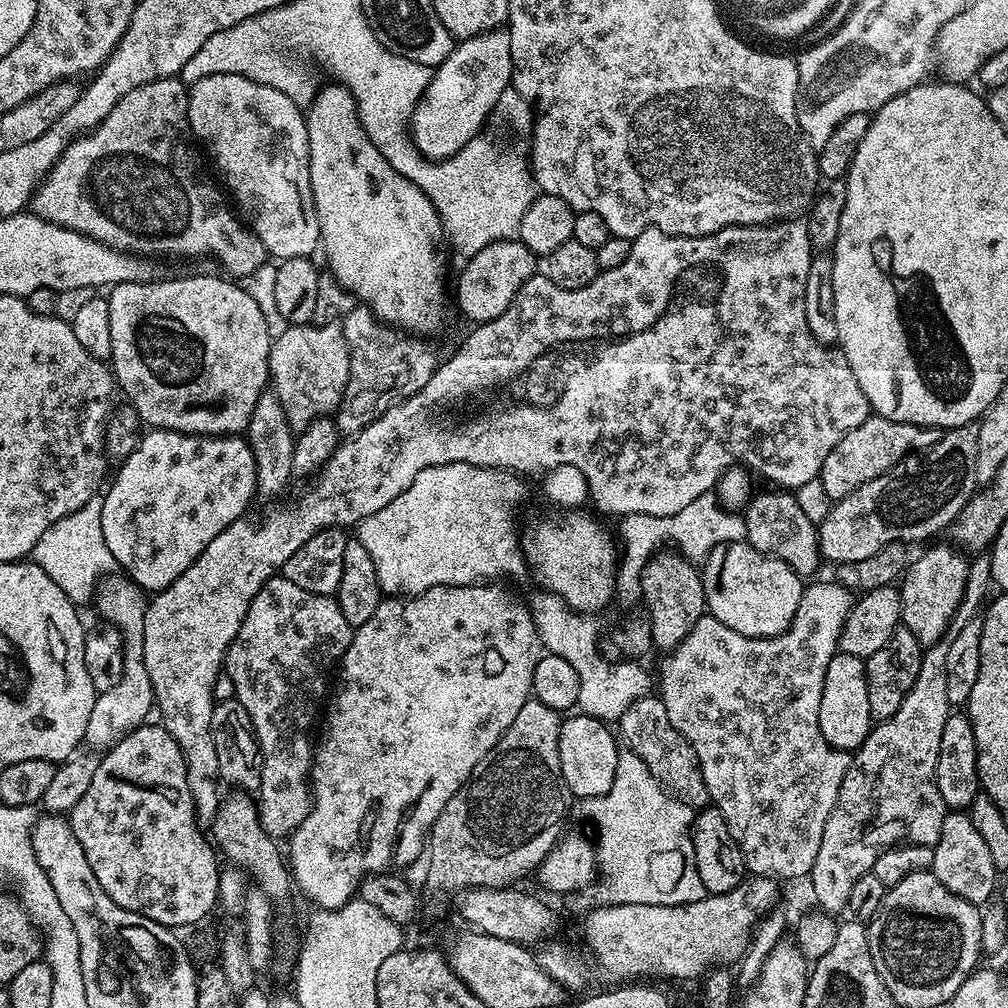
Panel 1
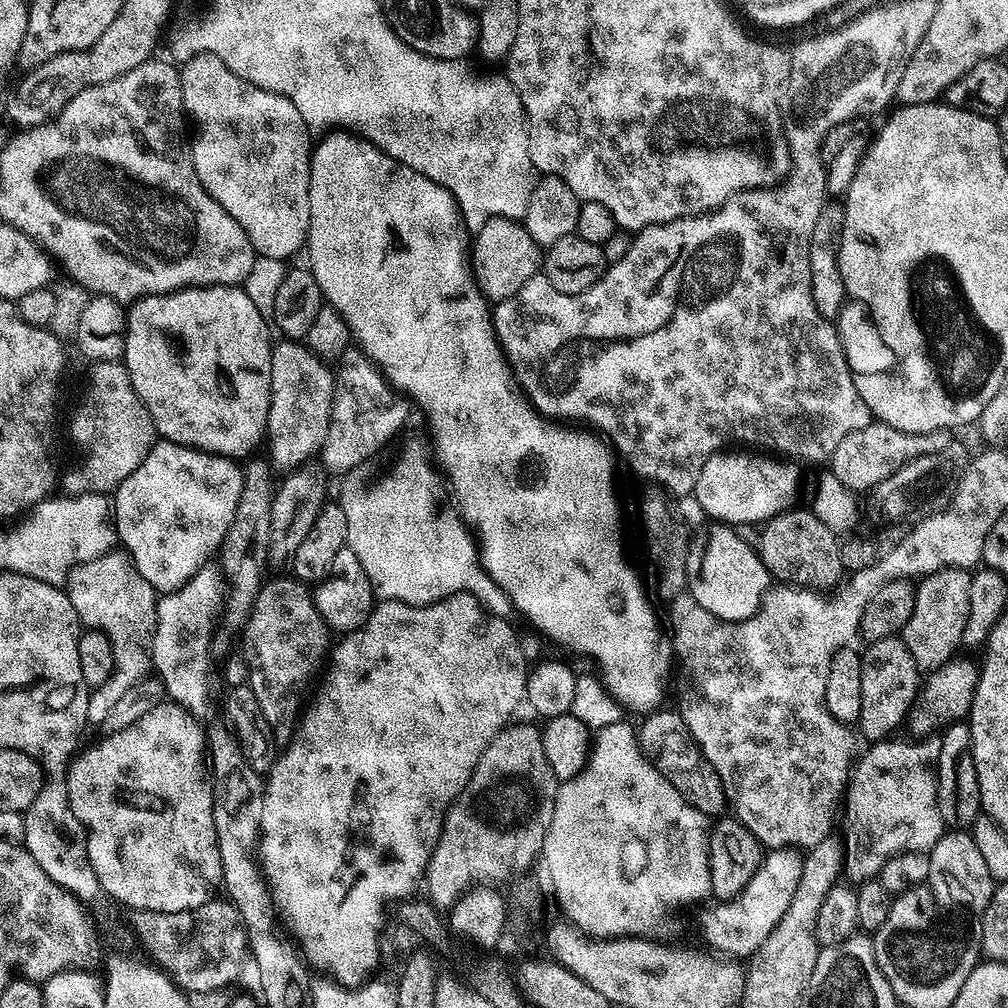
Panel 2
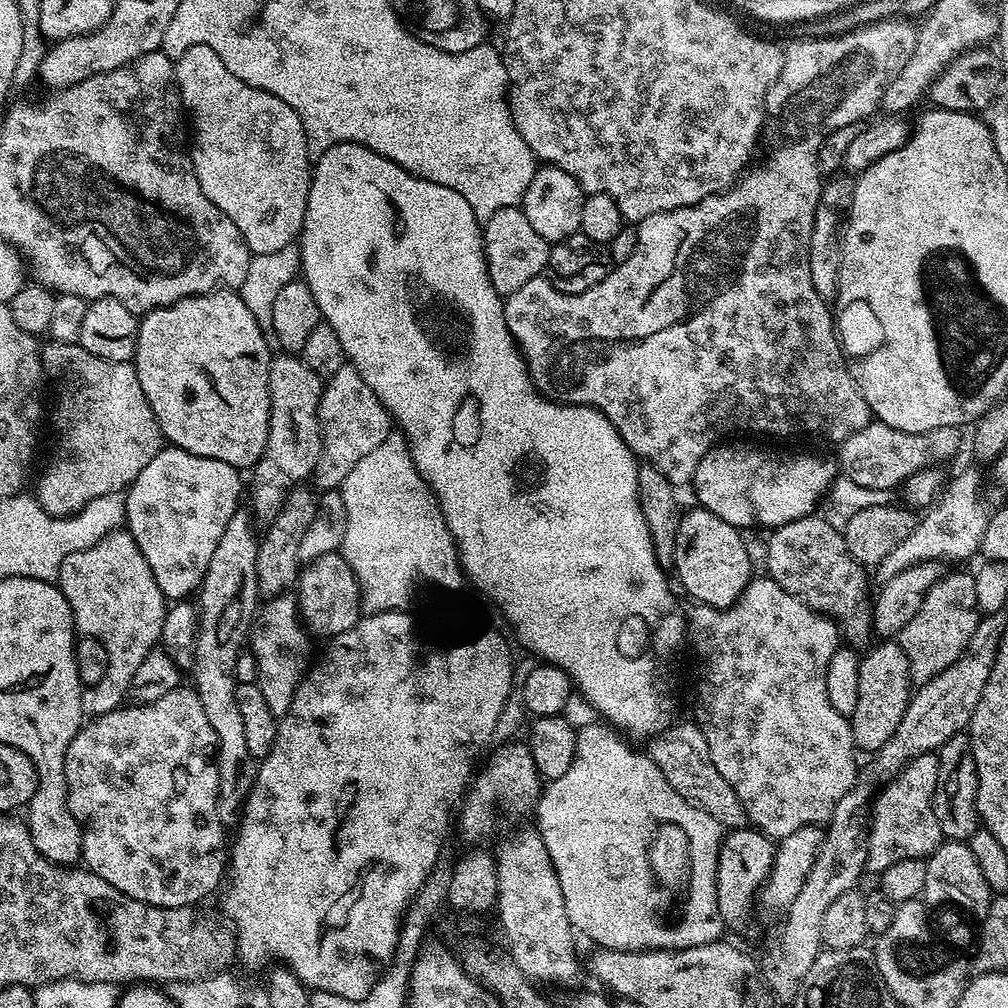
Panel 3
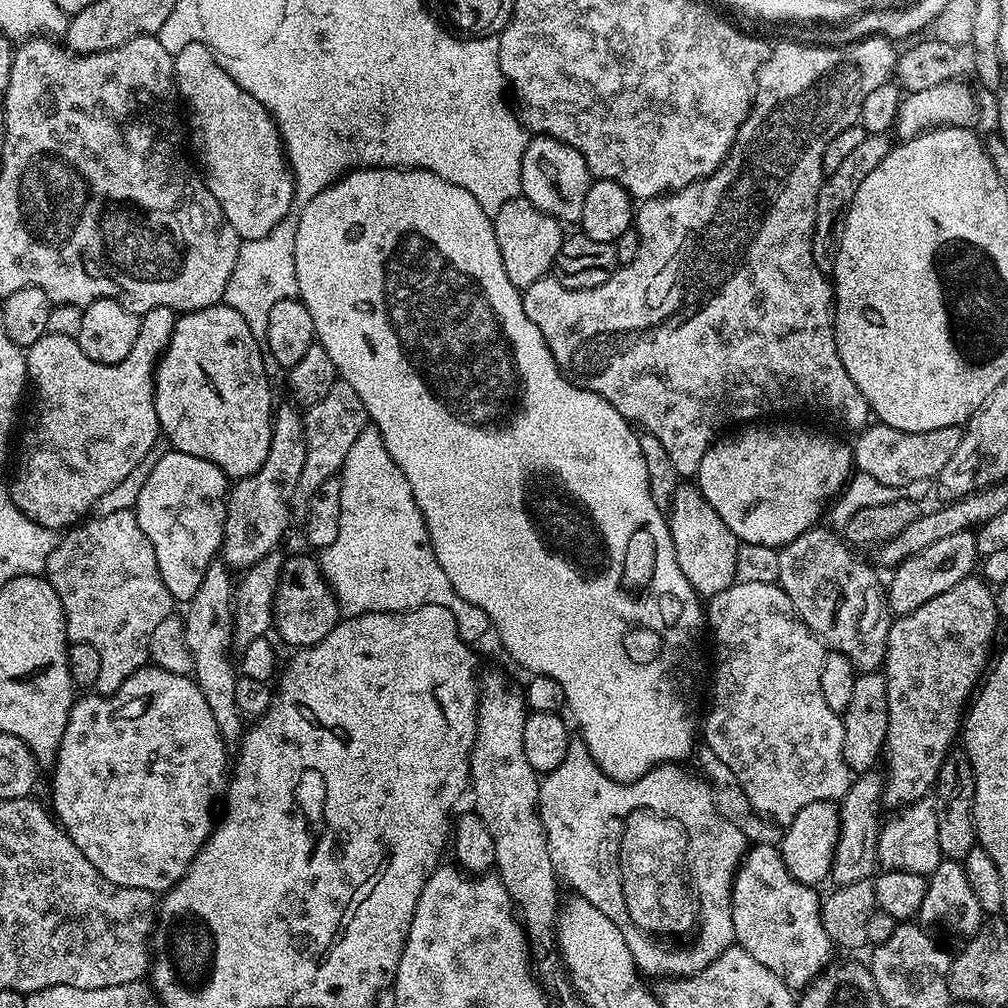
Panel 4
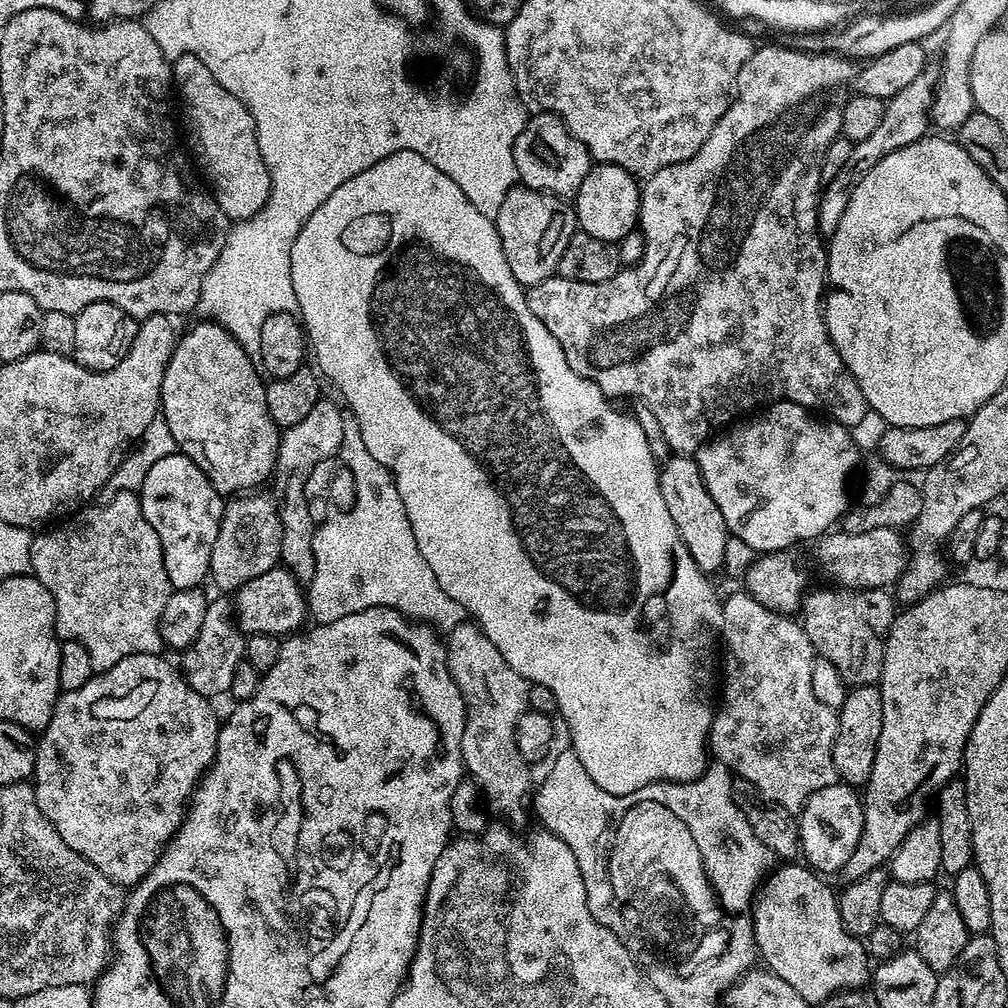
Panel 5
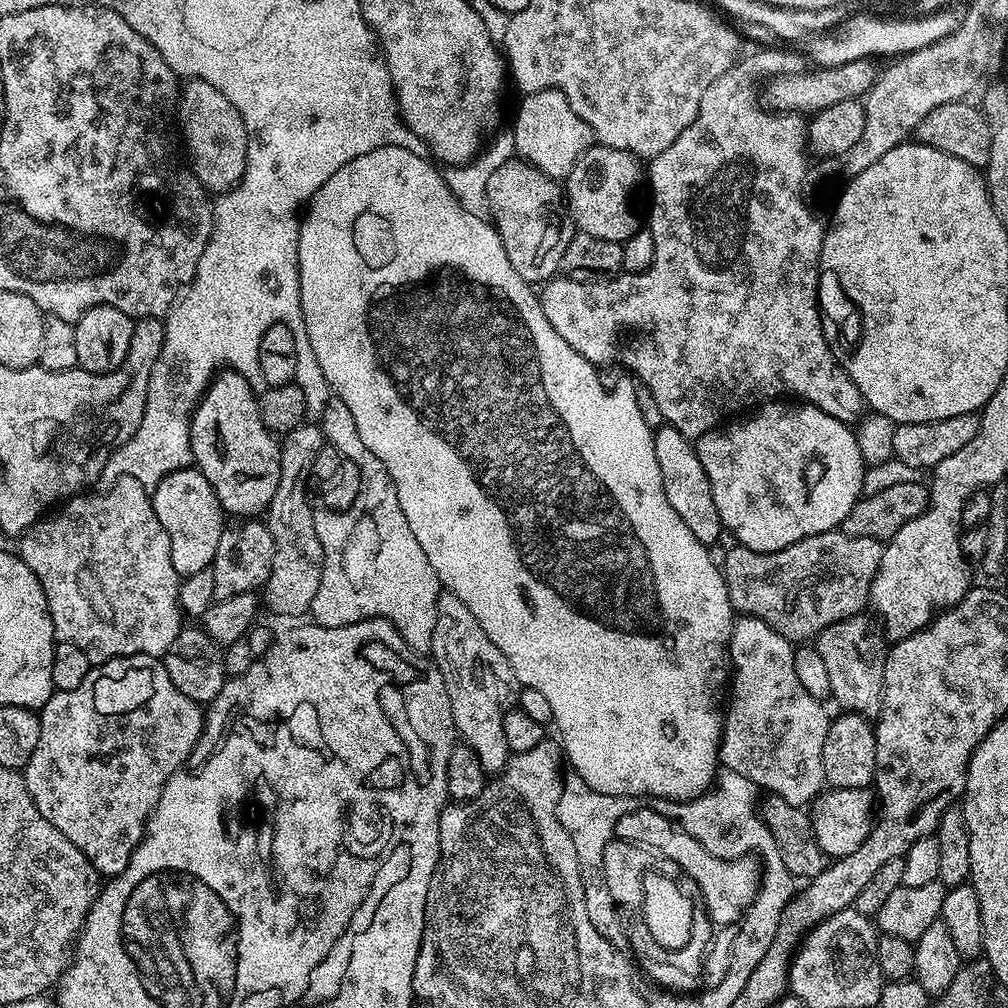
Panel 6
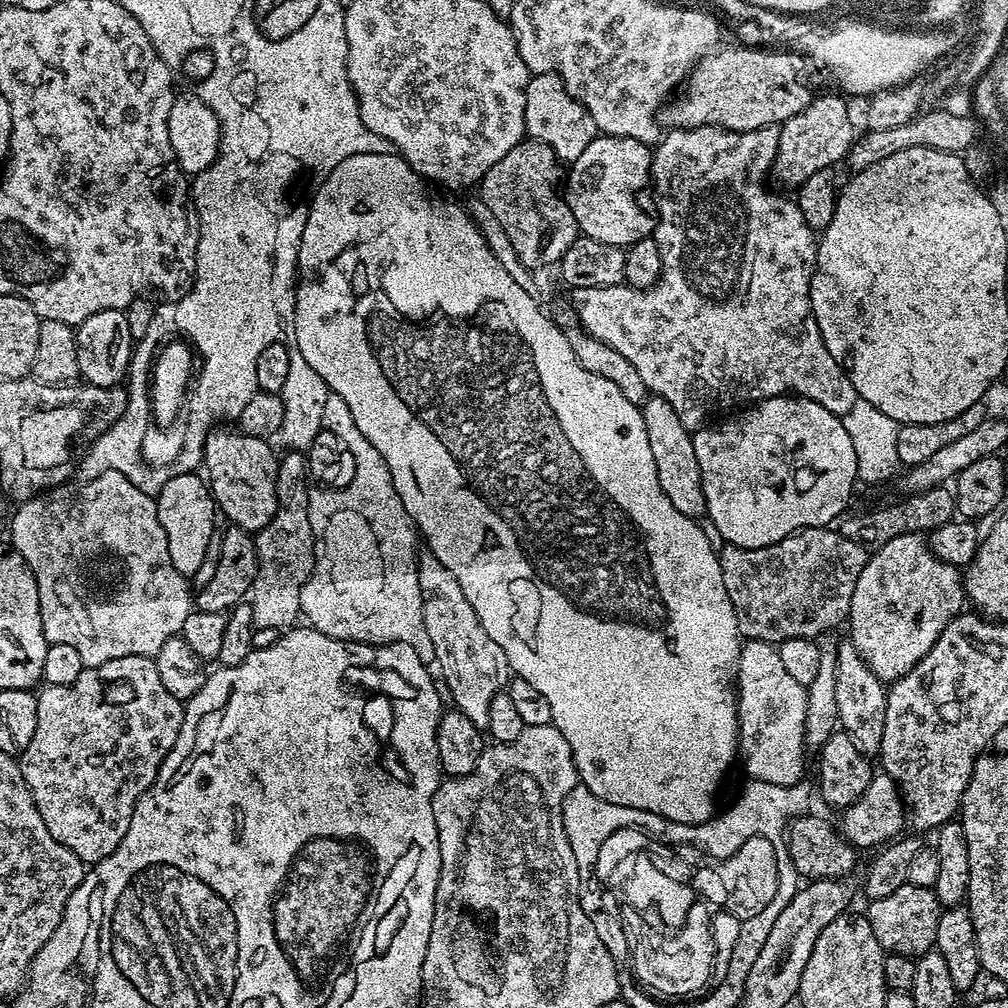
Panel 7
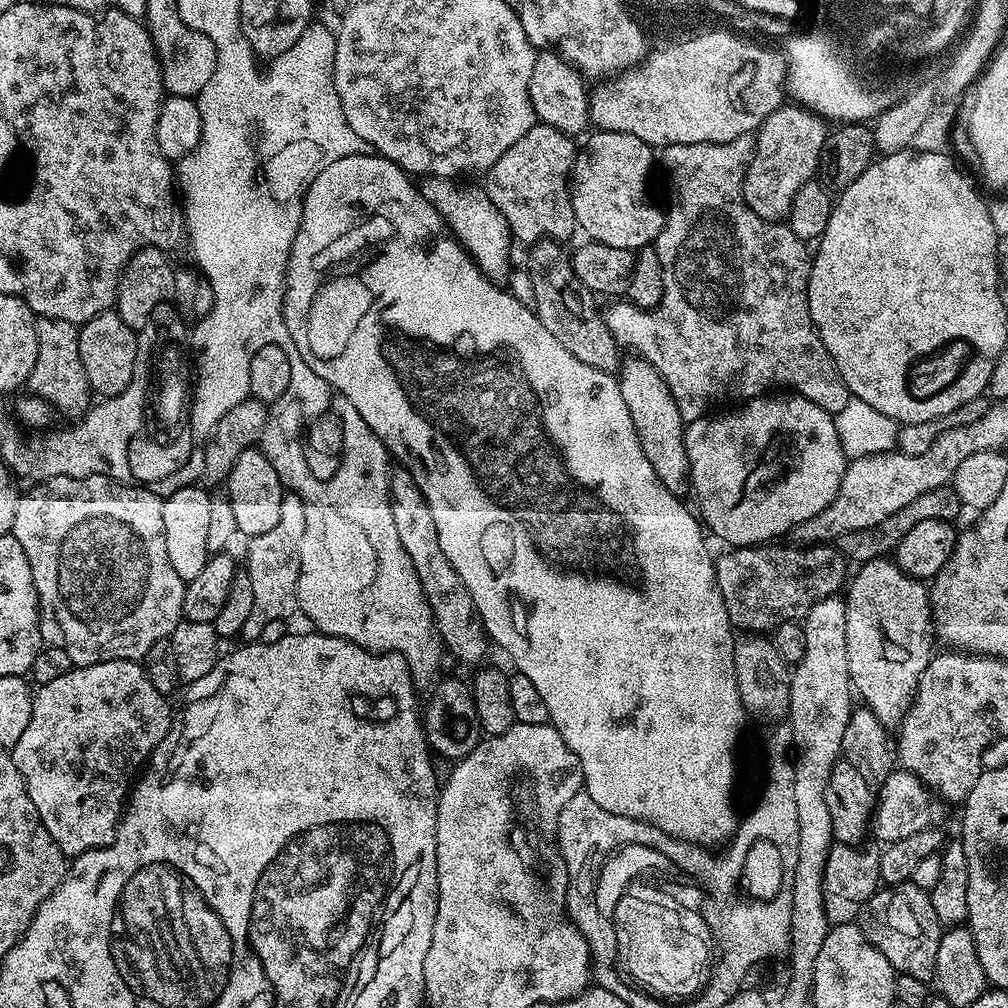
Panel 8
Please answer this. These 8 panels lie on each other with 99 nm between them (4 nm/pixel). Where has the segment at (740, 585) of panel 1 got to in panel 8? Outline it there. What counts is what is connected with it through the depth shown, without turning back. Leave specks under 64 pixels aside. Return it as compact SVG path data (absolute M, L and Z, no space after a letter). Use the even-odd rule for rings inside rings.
M628 358L618 369L618 383L622 402L626 402L626 410L630 410L630 418L636 427L636 437L640 439L642 454L646 454L646 462L654 468L656 479L670 494L684 498L689 495L688 459L684 445L686 421L680 416L678 406L666 386L666 382L650 366L650 362L639 358Z

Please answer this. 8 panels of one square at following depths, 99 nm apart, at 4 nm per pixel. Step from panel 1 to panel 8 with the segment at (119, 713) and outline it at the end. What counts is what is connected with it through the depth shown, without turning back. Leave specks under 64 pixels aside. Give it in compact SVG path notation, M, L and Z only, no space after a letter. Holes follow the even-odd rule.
M108 476L94 477L54 477L29 487L28 493L21 495L14 510L14 526L11 535L18 538L22 550L26 550L26 562L30 562L30 570L34 574L36 594L35 603L38 605L38 635L45 645L61 648L70 654L73 665L83 666L110 662L111 660L143 661L144 656L154 646L154 642L168 640L172 632L179 626L183 617L182 598L186 581L178 578L174 566L170 566L170 557L166 555L166 534L162 522L164 500L155 496L145 488L123 484Z

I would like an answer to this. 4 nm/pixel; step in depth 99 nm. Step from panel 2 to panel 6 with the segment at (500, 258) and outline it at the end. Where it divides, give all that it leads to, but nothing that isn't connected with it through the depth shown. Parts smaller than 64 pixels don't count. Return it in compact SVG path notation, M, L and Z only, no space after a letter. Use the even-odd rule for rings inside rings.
M513 158L494 174L488 193L492 206L490 220L502 238L510 266L514 266L525 282L533 286L553 279L560 271L562 254L574 235L574 225L566 218L566 200L561 185L543 176L533 164Z

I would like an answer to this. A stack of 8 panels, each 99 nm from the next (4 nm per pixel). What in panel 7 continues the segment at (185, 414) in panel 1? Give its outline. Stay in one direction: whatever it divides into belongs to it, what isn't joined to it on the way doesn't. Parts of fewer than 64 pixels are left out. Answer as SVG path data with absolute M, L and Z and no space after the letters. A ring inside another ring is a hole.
M217 427L208 433L204 443L203 471L210 481L212 498L216 501L217 509L228 519L229 525L241 528L250 533L261 532L262 529L274 518L276 513L276 466L277 453L272 453L272 448L267 439L262 436L248 436L245 432Z

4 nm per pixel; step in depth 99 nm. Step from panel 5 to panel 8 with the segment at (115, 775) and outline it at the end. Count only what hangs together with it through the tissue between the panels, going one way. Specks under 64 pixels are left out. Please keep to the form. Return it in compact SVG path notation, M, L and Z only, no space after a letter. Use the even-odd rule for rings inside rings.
M135 660L74 666L62 674L62 678L54 678L54 682L46 682L35 689L30 726L26 726L22 738L10 749L10 755L22 774L42 826L46 826L50 838L58 842L65 856L75 858L114 842L138 773L174 723L174 708L172 712L168 703L169 697L154 690L154 682L150 682L143 663Z

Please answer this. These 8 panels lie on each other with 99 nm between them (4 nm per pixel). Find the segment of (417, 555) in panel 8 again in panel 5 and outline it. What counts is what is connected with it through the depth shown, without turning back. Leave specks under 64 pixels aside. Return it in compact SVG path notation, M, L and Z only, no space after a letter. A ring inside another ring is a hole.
M475 622L454 626L447 633L448 669L464 699L464 729L462 730L462 758L467 775L475 781L487 807L505 812L512 824L524 820L524 799L534 788L533 769L518 754L514 730L518 718L529 711L529 683L498 654L498 646L486 638Z

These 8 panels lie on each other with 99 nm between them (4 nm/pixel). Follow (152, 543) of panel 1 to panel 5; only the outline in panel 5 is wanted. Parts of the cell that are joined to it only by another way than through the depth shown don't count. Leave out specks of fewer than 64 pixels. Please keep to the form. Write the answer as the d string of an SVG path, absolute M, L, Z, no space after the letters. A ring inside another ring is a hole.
M177 450L166 458L158 458L154 466L146 474L142 486L138 489L142 514L146 514L146 522L154 526L154 534L158 534L158 542L162 542L162 558L166 562L166 574L168 583L173 589L200 588L203 580L207 581L210 576L210 554L214 550L214 542L218 542L218 530L222 522L222 514L226 503L225 497L194 466L190 457Z

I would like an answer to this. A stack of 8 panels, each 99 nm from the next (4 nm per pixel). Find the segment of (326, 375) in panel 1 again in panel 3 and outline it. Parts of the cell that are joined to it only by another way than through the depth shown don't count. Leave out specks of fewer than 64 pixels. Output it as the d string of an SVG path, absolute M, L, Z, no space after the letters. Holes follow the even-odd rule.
M276 354L270 362L268 375L268 393L270 394L270 418L268 419L268 437L264 453L255 468L251 469L252 476L252 505L250 511L257 521L272 521L284 507L286 490L303 485L304 480L316 471L316 463L322 454L322 434L320 433L320 420L318 419L318 406L320 396L324 392L322 378L306 366L306 362L296 354Z

